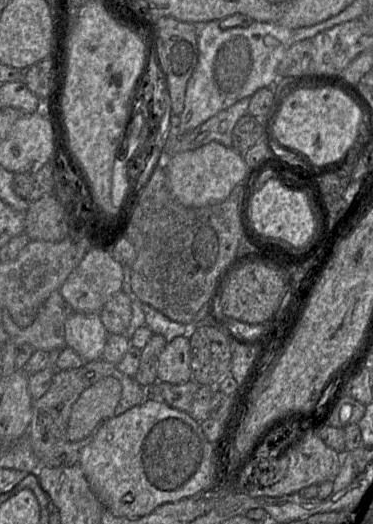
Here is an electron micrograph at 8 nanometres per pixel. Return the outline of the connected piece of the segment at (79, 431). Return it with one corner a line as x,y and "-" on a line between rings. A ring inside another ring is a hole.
114,377
100,379
87,388
74,403
67,427
70,442
83,440
103,419
111,419
122,394
122,385

